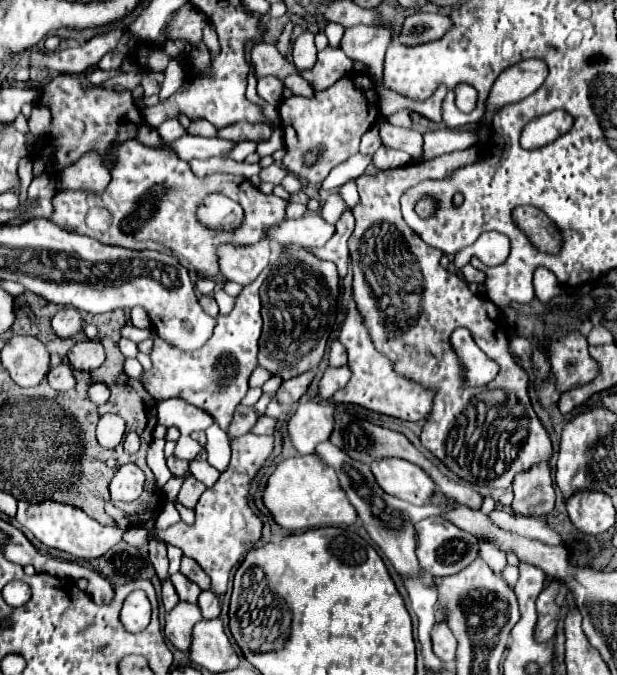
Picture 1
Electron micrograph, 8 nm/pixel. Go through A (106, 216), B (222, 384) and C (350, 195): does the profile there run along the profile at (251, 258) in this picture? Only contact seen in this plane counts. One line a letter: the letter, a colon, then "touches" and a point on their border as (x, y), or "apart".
A: touches (233, 245)
B: touches (253, 281)
C: apart

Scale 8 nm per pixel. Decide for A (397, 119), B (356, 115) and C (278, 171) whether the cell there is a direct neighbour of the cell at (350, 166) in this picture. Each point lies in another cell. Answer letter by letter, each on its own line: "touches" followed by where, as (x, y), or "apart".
A: apart
B: touches (336, 166)
C: apart

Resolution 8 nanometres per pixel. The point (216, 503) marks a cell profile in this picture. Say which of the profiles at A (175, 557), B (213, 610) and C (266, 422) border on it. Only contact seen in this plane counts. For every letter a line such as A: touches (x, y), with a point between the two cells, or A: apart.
A: touches (175, 546)
B: touches (215, 593)
C: touches (261, 435)

